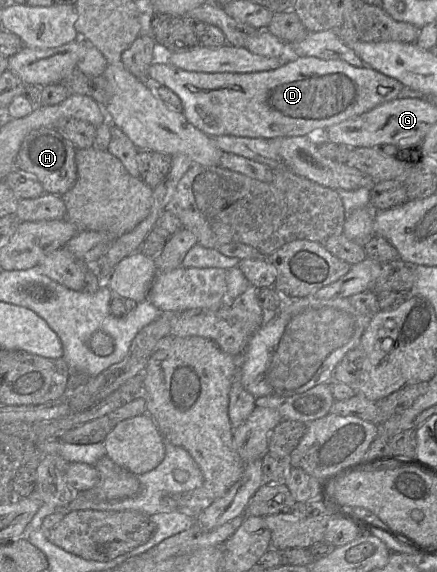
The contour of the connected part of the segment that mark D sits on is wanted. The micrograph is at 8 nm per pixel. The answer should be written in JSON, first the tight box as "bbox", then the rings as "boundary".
{"bbox":[147,56,404,139],"boundary":[[[159,56],[149,67],[147,80],[175,92],[182,101],[182,112],[187,120],[208,136],[233,135],[264,139],[308,136],[315,129],[326,129],[397,99],[404,88],[398,80],[370,67],[355,67],[342,60],[293,56],[289,56],[276,69],[251,73],[186,71]]]}

